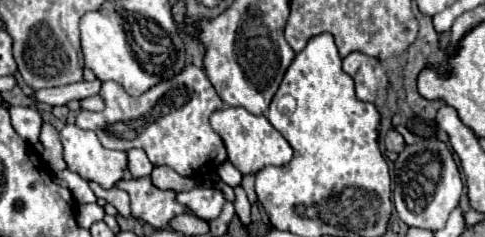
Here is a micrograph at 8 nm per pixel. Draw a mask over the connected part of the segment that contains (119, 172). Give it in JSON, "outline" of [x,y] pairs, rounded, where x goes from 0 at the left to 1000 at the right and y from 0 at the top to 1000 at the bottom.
{"outline":[[[138,519],[126,553],[138,705],[171,755],[200,764],[208,789],[237,789],[262,713],[262,646],[216,629],[192,553]]]}

